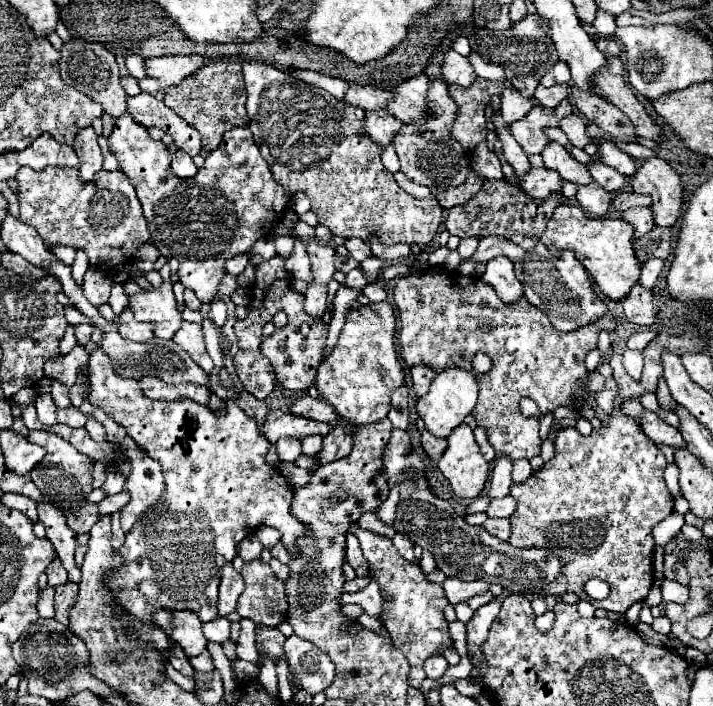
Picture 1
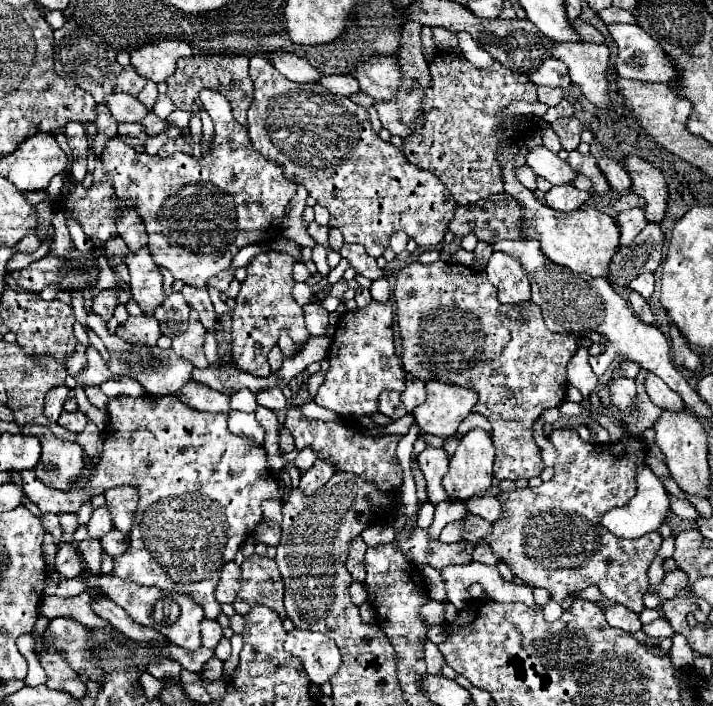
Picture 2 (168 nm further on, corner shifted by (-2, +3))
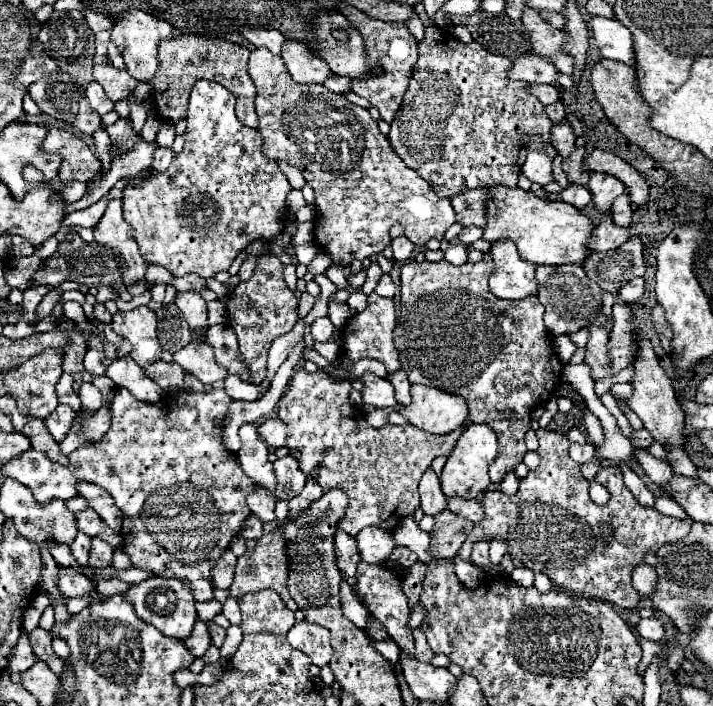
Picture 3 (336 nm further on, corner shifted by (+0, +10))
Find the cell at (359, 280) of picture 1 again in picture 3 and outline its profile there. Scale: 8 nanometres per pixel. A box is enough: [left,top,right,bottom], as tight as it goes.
[262,318,306,390]

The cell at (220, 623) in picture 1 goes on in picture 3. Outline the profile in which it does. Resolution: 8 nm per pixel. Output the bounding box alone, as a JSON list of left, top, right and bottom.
[184,620,212,658]

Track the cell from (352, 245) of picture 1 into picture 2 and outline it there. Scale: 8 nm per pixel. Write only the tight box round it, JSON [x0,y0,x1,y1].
[390,231,409,254]

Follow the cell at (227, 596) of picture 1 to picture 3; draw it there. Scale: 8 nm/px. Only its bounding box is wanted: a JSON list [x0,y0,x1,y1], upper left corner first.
[212,550,236,590]

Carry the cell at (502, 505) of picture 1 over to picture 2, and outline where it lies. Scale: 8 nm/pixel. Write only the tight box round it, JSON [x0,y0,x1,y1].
[466,497,502,523]

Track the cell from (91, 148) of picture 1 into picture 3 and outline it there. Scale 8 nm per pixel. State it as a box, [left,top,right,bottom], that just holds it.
[42,126,100,184]

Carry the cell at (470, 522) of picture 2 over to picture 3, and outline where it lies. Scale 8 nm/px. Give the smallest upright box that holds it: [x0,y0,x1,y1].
[432,508,474,560]

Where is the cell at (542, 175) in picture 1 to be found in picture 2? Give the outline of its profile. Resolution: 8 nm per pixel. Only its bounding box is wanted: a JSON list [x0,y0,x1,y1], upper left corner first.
[546,185,590,211]

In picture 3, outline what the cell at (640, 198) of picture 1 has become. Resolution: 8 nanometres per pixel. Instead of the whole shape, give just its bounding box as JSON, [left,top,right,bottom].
[612,192,632,226]

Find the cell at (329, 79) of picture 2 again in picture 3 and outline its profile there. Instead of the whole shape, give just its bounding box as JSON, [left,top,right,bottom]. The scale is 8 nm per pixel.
[282,40,332,84]

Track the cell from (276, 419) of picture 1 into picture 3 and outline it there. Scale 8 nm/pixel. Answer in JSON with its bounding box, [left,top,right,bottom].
[278,370,470,536]

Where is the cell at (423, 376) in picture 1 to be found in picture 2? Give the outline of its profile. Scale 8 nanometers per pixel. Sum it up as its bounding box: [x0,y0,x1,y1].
[400,377,426,411]

